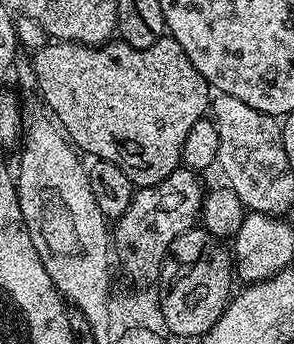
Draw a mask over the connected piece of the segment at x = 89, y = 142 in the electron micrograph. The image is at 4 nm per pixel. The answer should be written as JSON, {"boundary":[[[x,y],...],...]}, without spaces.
{"boundary":[[[162,36],[145,50],[128,46],[119,40],[109,40],[103,46],[79,46],[76,42],[52,40],[47,46],[35,51],[31,57],[39,97],[44,97],[45,103],[43,102],[43,105],[50,111],[51,117],[58,123],[59,129],[66,135],[68,142],[77,151],[83,152],[85,150],[86,153],[93,154],[91,156],[93,159],[112,162],[118,168],[122,168],[122,172],[126,172],[128,179],[140,188],[156,186],[162,180],[166,180],[166,176],[170,176],[178,169],[181,165],[182,144],[186,144],[186,132],[190,132],[190,128],[194,128],[194,124],[201,122],[210,110],[208,82],[200,75],[198,68],[194,68],[194,64],[190,64],[190,56],[186,56],[186,52],[182,52],[182,44],[178,44],[178,40],[174,40],[171,36]]]}

